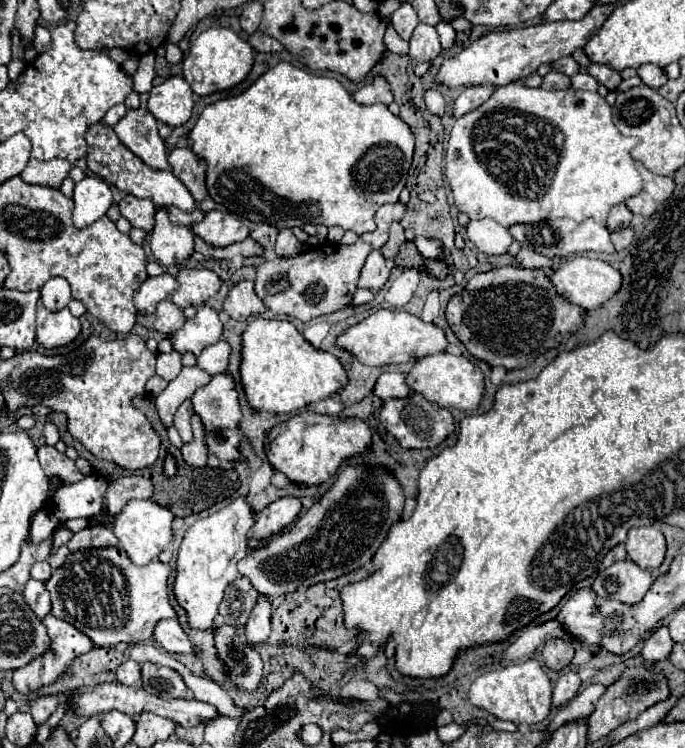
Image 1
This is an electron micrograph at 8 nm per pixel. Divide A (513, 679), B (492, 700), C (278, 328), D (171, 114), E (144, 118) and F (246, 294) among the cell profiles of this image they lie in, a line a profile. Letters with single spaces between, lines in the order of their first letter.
A B
C
D
E
F

